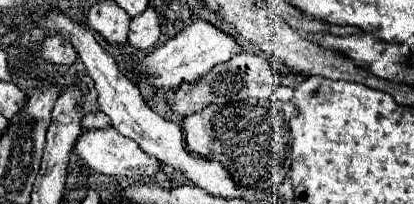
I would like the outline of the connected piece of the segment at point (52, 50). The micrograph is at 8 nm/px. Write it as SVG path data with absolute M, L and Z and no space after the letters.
M48 37L42 43L42 57L54 65L72 65L76 61L78 53L68 41L64 41L60 37Z

